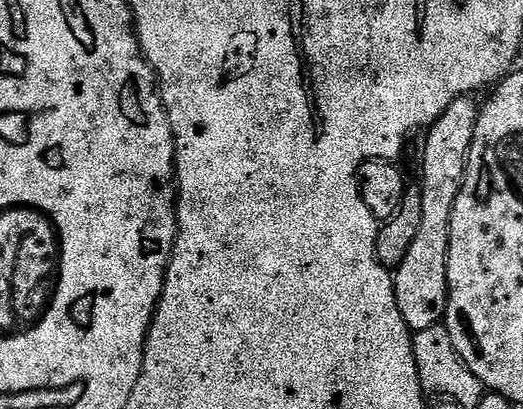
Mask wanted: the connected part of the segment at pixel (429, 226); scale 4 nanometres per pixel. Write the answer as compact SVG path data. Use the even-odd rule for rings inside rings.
M471 96L457 98L425 132L423 185L417 188L421 194L421 227L417 229L417 238L413 238L413 246L409 246L409 254L405 254L393 272L397 310L401 310L401 318L405 318L405 326L409 326L412 333L443 324L447 315L451 215L465 178L467 155L473 142L473 130L477 130L480 107L480 101Z

